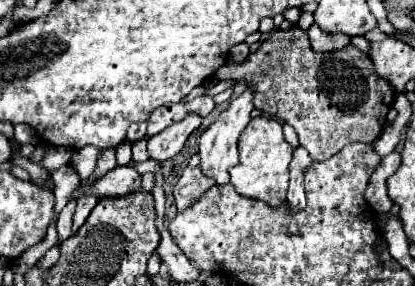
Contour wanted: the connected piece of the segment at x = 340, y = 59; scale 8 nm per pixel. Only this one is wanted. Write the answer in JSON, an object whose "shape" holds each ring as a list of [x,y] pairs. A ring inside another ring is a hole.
{"shape":[[[298,25],[290,29],[276,29],[260,47],[248,55],[244,63],[224,63],[216,71],[218,79],[246,79],[254,87],[254,105],[270,117],[278,117],[292,125],[300,137],[300,145],[310,151],[314,161],[324,161],[336,155],[342,147],[354,141],[372,143],[384,129],[386,115],[394,103],[394,89],[378,77],[374,65],[370,69],[370,57],[354,45],[346,45],[336,53],[316,53],[310,47],[308,35]]]}

